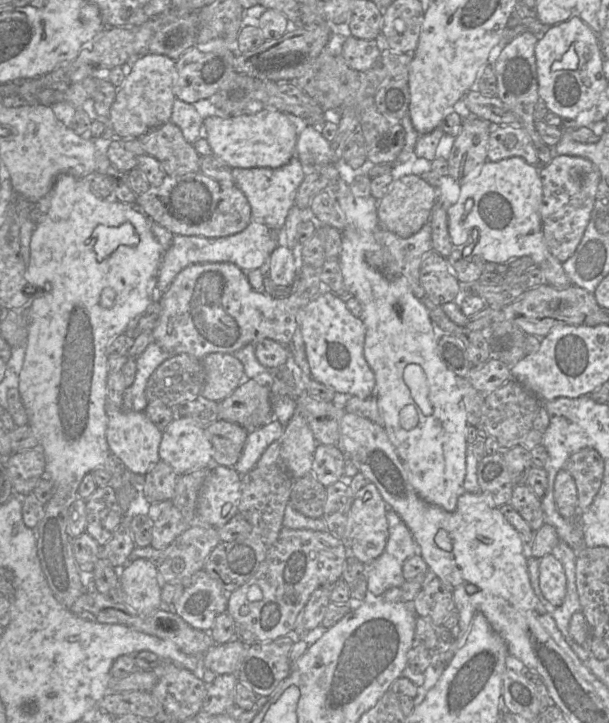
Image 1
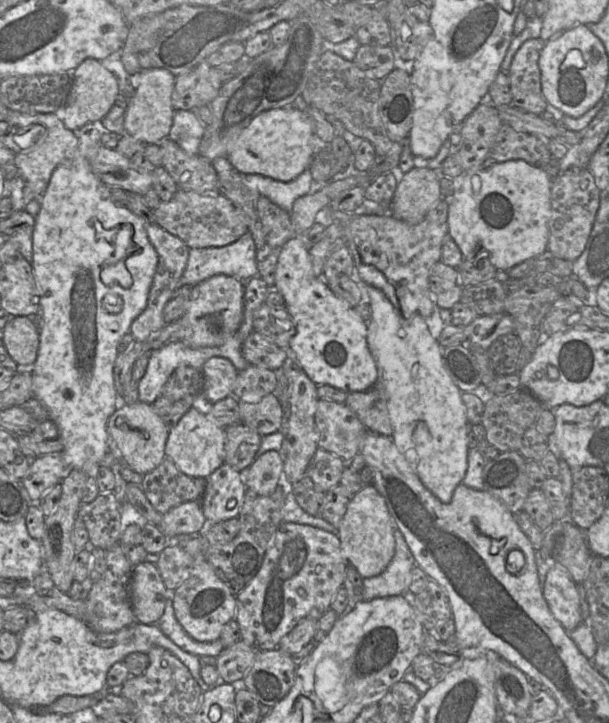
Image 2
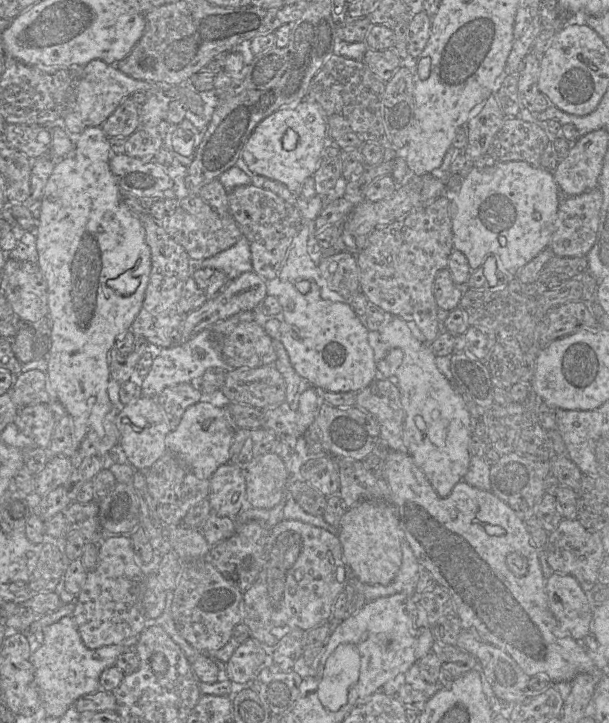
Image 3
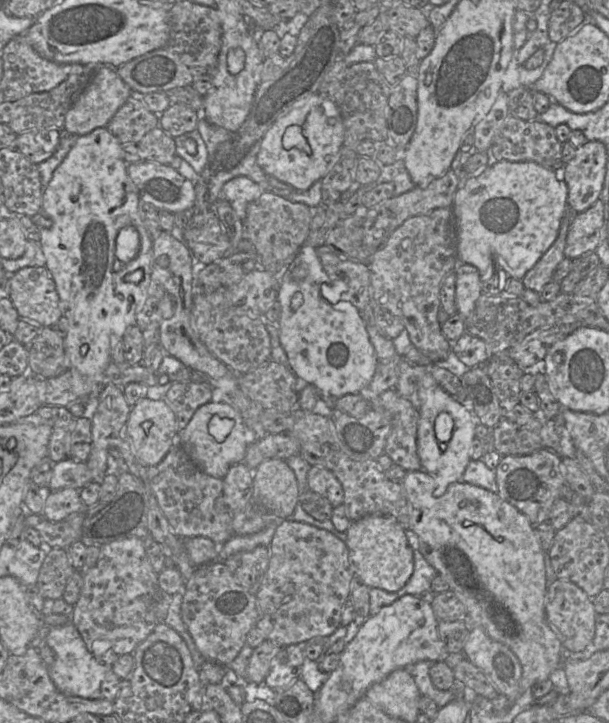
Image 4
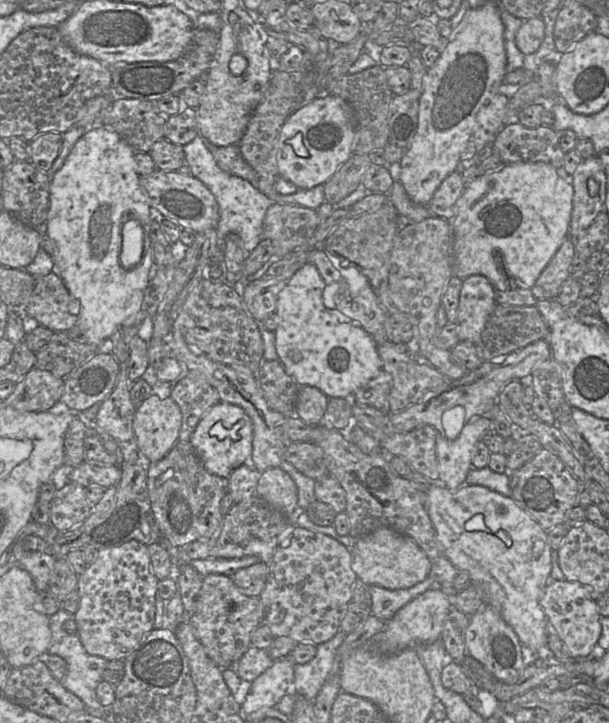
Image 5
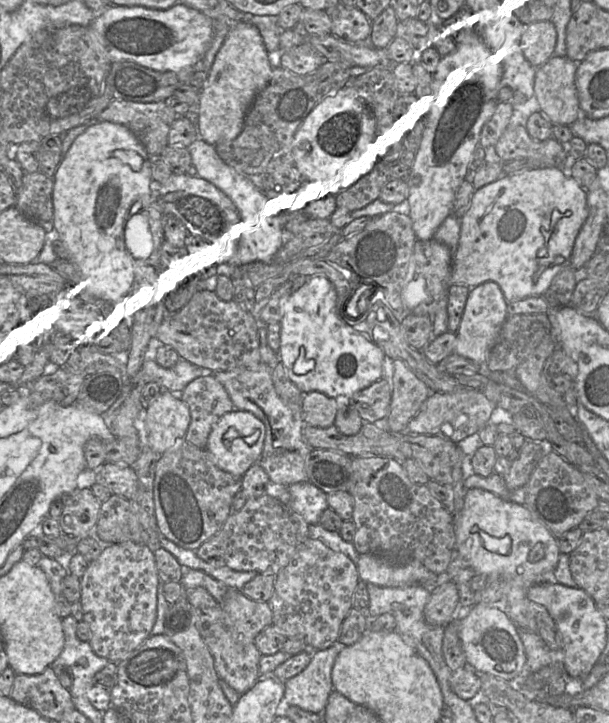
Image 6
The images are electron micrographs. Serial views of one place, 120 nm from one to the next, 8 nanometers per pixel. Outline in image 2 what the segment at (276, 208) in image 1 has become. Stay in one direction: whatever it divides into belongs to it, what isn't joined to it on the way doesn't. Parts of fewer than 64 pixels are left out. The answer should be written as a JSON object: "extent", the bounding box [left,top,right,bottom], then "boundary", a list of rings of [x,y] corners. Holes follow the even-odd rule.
{"extent":[181,169,313,285],"boundary":[[[309,169],[290,182],[281,182],[260,174],[243,174],[242,180],[248,187],[288,212],[297,198],[309,192],[313,182]],[[250,231],[226,246],[190,248],[181,285],[196,285],[218,274],[242,281],[258,275],[256,247]]]}

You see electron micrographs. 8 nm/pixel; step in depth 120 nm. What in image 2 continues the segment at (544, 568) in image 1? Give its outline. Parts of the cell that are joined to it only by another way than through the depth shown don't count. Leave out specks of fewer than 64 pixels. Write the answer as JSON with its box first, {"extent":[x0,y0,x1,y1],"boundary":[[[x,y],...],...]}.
{"extent":[542,562,583,632],"boundary":[[[551,562],[542,594],[550,612],[567,632],[583,622],[577,584],[561,566]]]}

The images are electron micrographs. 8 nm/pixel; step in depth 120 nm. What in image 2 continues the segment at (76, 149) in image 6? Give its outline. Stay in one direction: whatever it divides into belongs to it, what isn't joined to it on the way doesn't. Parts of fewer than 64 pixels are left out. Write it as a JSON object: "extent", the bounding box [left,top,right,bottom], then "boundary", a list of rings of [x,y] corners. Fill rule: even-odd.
{"extent":[27,122,158,476],"boundary":[[[91,122],[86,123],[74,131],[78,138],[78,147],[75,155],[69,160],[59,164],[52,172],[48,185],[41,195],[40,210],[35,217],[32,229],[32,269],[39,296],[39,348],[34,364],[27,368],[32,373],[33,395],[47,409],[49,419],[53,421],[60,433],[63,442],[62,457],[68,469],[82,469],[90,476],[97,476],[97,470],[104,466],[105,456],[108,452],[108,421],[116,410],[117,391],[114,385],[113,367],[118,355],[117,345],[121,338],[130,331],[133,320],[145,309],[149,290],[155,274],[158,255],[148,238],[147,231],[140,217],[130,211],[125,205],[115,202],[110,196],[108,185],[104,184],[91,168],[90,160],[93,150],[101,145],[101,133]],[[106,294],[114,294],[118,298],[115,304],[107,306],[104,303]]]}

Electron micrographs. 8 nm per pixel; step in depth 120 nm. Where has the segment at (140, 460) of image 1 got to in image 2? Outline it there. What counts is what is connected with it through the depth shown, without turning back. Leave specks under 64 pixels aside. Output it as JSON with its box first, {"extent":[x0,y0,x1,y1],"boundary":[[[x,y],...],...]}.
{"extent":[108,402,170,476],"boundary":[[[136,402],[116,408],[108,421],[108,433],[116,441],[128,466],[143,476],[153,471],[166,458],[165,447],[170,429],[154,412],[151,404]]]}

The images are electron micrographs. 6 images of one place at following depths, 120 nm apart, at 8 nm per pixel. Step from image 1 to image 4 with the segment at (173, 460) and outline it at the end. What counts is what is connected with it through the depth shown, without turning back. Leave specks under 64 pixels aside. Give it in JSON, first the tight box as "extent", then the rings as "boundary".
{"extent":[178,402,251,479],"boundary":[[[209,402],[200,406],[187,426],[178,433],[178,443],[193,463],[205,474],[216,479],[223,479],[231,466],[244,461],[251,441],[239,411],[224,402]]]}

